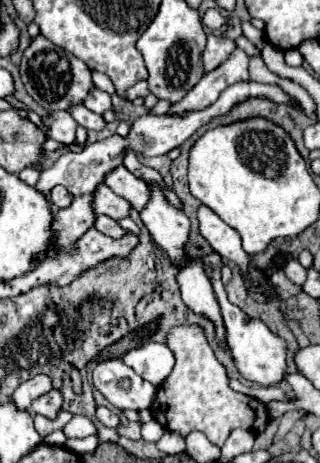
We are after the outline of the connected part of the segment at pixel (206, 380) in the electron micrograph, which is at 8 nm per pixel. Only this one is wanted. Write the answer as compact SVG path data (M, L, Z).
M174 327L168 335L168 347L174 351L176 367L172 375L158 387L156 403L152 403L152 415L168 431L188 435L190 431L202 431L214 445L222 447L232 429L242 427L260 433L268 425L266 407L244 395L236 393L228 385L226 369L216 361L200 327Z

